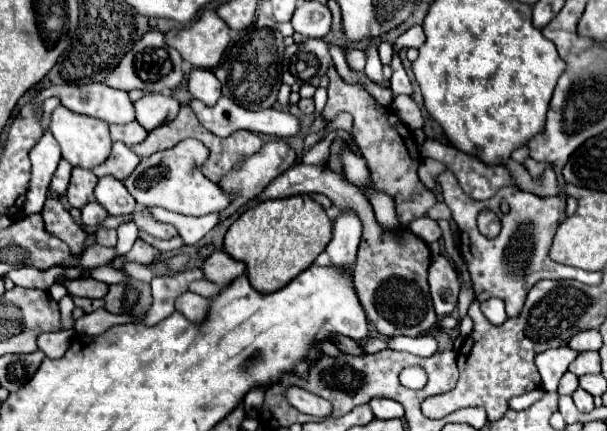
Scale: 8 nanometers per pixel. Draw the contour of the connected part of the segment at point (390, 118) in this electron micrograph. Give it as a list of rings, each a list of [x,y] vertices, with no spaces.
[[[330,66],[328,74],[330,74],[328,102],[326,102],[322,116],[326,120],[332,120],[338,112],[350,112],[354,116],[352,138],[370,166],[374,186],[394,198],[396,212],[404,226],[408,226],[414,218],[426,216],[428,208],[436,204],[436,196],[420,182],[416,174],[416,168],[420,164],[420,158],[418,158],[420,154],[418,154],[418,146],[414,142],[412,130],[408,130],[402,124],[402,120],[396,114],[392,114],[388,108],[378,106],[374,96],[362,84],[344,82],[340,74],[336,74],[334,66]]]

